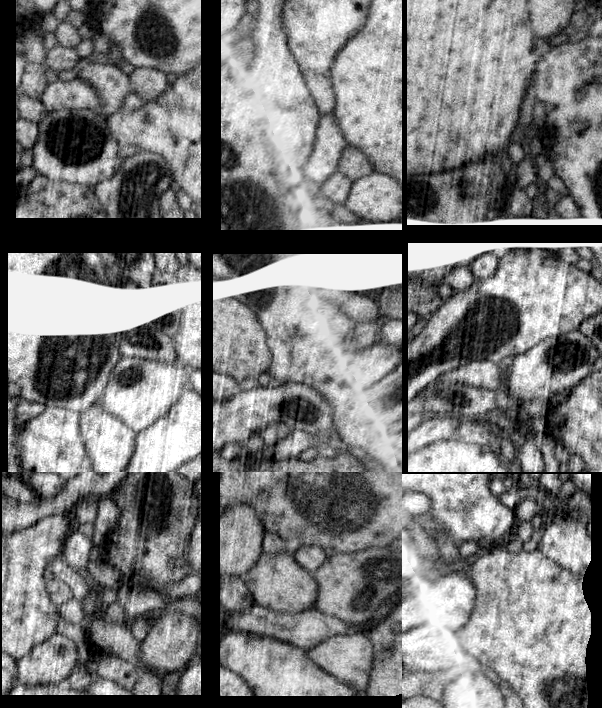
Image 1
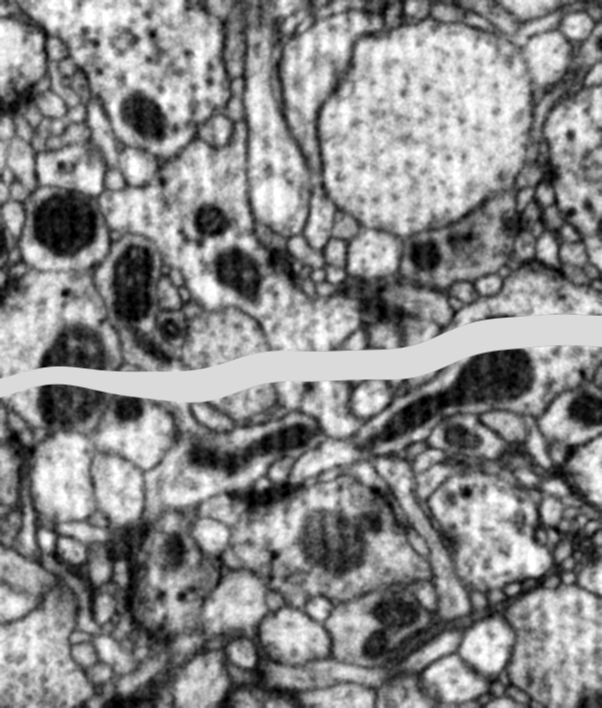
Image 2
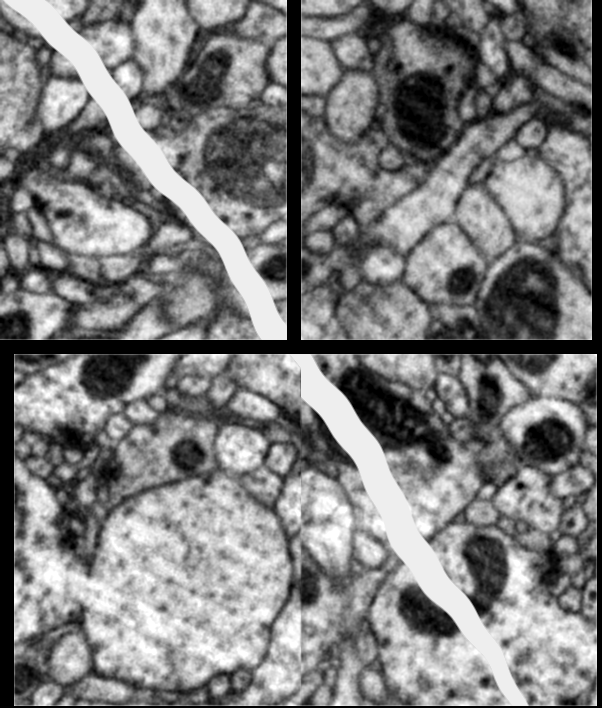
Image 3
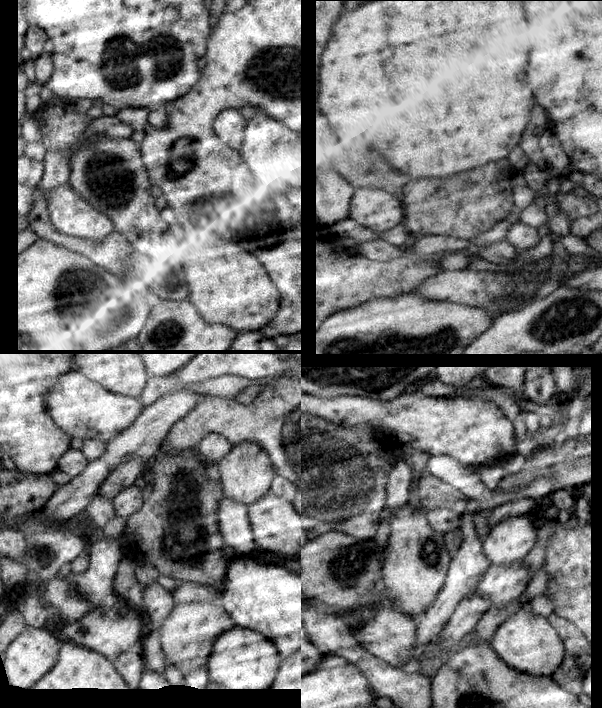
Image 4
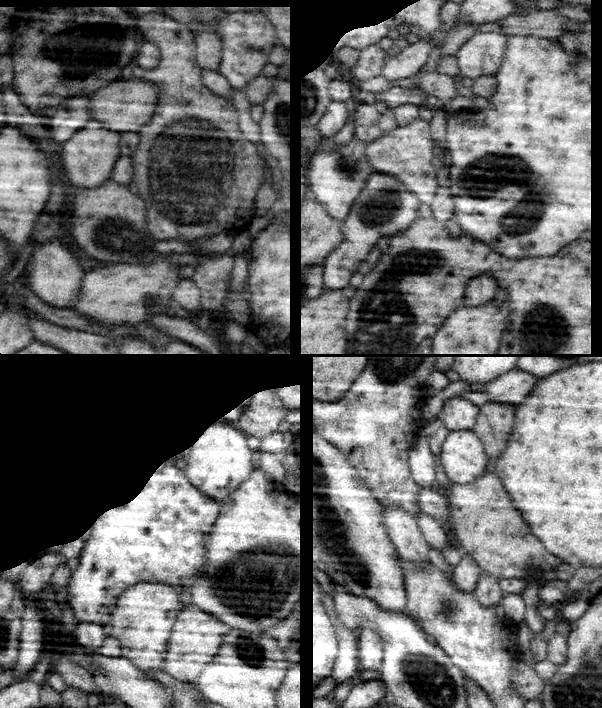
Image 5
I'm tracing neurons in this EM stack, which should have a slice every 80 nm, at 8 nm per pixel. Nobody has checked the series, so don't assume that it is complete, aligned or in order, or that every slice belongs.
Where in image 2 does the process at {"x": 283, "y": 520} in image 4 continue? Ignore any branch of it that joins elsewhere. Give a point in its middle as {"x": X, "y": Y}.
{"x": 289, "y": 637}

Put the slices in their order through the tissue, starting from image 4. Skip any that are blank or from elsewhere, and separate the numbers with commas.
4, 5, 3, 1, 2

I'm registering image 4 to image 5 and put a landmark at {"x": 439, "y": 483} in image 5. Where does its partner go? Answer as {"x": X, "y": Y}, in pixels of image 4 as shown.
{"x": 394, "y": 240}

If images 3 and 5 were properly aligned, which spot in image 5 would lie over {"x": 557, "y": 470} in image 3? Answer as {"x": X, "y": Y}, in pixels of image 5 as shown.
{"x": 371, "y": 147}

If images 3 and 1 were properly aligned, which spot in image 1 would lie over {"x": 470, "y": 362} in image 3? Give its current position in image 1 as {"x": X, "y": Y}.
{"x": 138, "y": 273}

